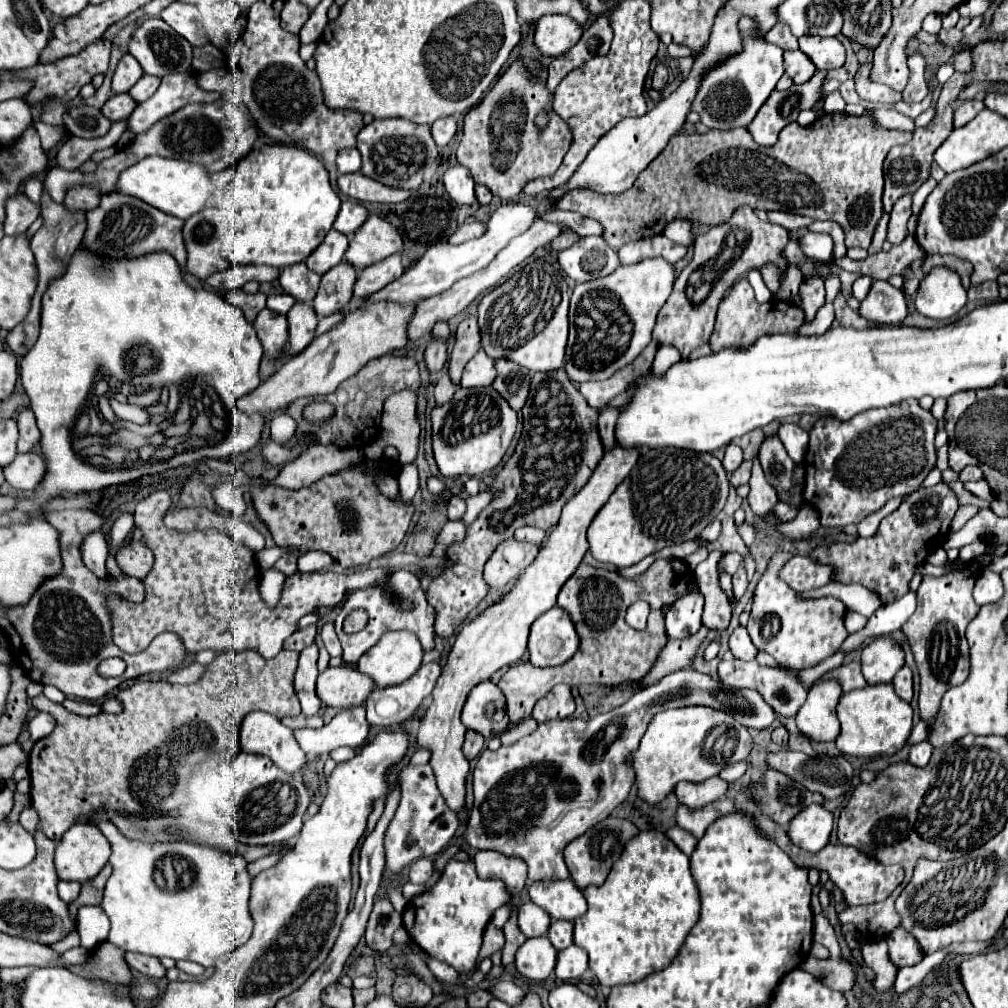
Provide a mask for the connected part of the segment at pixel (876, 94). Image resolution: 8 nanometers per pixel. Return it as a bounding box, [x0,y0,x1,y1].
[854,63,902,105]

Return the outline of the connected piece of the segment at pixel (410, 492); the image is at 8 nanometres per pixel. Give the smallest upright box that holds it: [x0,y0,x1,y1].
[398,463,418,503]

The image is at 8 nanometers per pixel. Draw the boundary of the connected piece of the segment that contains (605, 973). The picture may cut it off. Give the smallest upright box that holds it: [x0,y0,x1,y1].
[574,831,700,987]

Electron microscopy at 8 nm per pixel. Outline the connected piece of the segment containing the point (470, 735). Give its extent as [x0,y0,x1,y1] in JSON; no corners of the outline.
[464,731,484,759]

